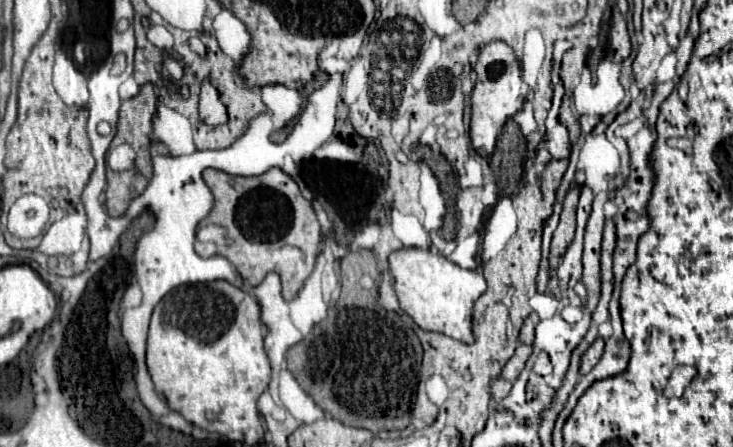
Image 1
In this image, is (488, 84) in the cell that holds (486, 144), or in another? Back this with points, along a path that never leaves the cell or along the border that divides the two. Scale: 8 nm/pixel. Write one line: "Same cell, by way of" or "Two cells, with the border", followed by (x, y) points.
Same cell, by way of (485, 113)

